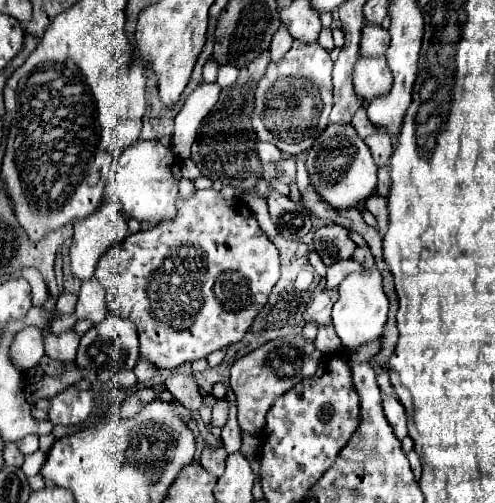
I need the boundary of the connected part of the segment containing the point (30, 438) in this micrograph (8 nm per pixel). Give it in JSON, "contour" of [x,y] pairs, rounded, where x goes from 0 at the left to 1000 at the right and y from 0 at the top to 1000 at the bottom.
{"contour":[[[55,865],[32,881],[48,905],[65,903],[79,893],[79,869],[75,865]]]}

